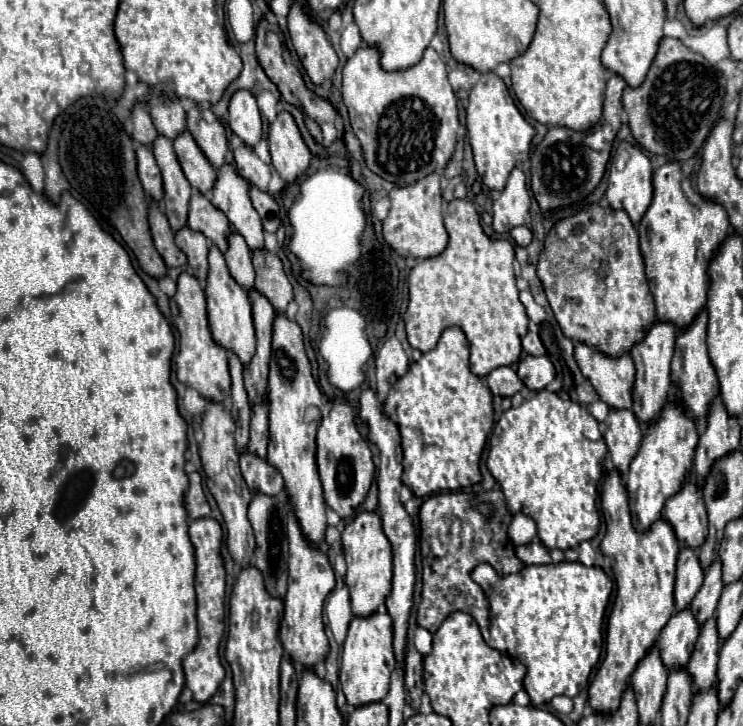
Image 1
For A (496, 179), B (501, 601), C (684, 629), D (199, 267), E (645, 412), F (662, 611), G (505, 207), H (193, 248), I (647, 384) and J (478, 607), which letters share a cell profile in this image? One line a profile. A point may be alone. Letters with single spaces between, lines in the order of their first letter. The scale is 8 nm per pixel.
A
B
C
D H
E I
F
G
J

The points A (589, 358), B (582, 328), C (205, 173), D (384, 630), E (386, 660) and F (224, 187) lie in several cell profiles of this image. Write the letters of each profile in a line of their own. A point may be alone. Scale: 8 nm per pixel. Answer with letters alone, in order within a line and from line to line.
A
B
C
D E
F

